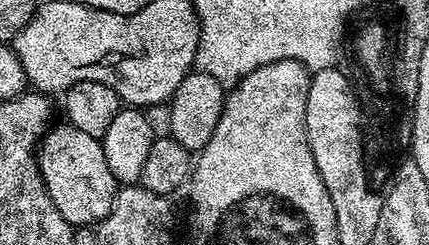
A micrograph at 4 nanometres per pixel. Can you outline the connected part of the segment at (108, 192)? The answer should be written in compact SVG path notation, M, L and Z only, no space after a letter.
M51 125L46 135L43 136L36 151L38 171L42 173L42 179L48 188L48 196L52 196L52 200L56 204L56 208L60 208L64 220L68 220L70 225L75 228L94 226L102 222L108 216L108 212L112 212L114 195L118 193L120 183L112 176L112 172L108 168L108 160L104 160L104 148L99 139L88 136L88 132L80 132L80 128L75 126L61 125Z

